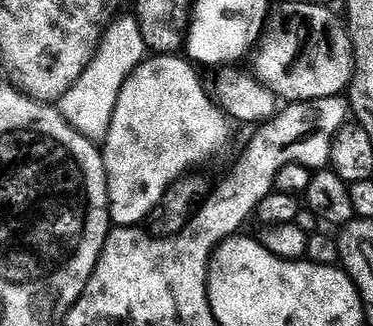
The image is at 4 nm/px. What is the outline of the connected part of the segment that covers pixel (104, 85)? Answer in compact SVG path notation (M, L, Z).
M133 17L118 19L103 32L103 39L85 73L57 100L57 110L67 126L92 141L106 140L121 89L148 54L138 21Z

